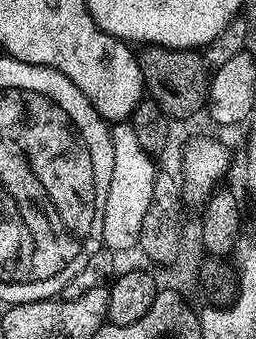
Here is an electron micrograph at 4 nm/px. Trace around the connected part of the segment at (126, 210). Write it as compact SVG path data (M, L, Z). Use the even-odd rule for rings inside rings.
M130 123L113 124L111 131L114 143L114 175L110 175L110 195L106 199L104 212L104 245L113 251L135 250L139 239L136 229L142 229L140 213L145 215L147 212L144 210L144 193L148 193L148 181L144 181L144 157L148 153L142 151L142 146L134 136L134 127ZM116 217L124 217L124 221L116 221Z

